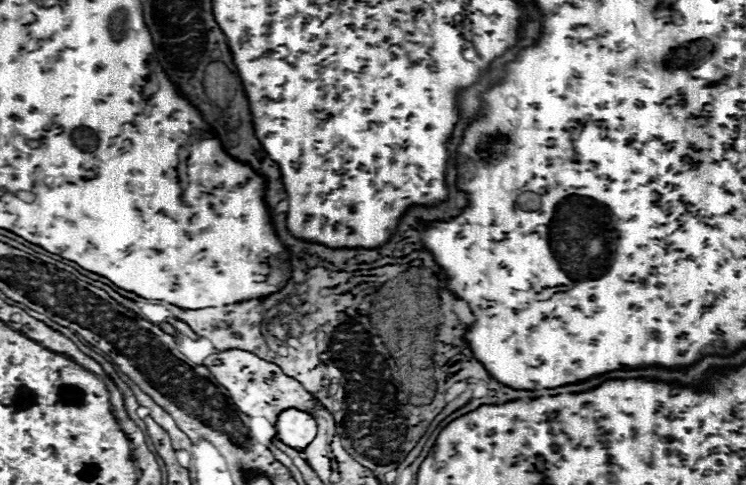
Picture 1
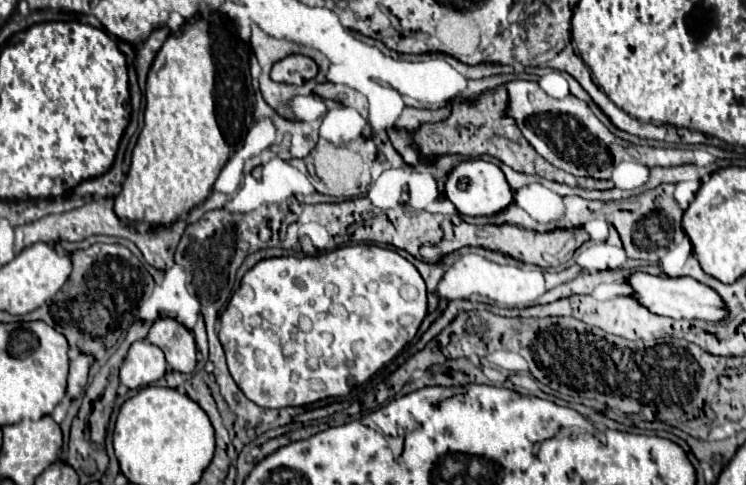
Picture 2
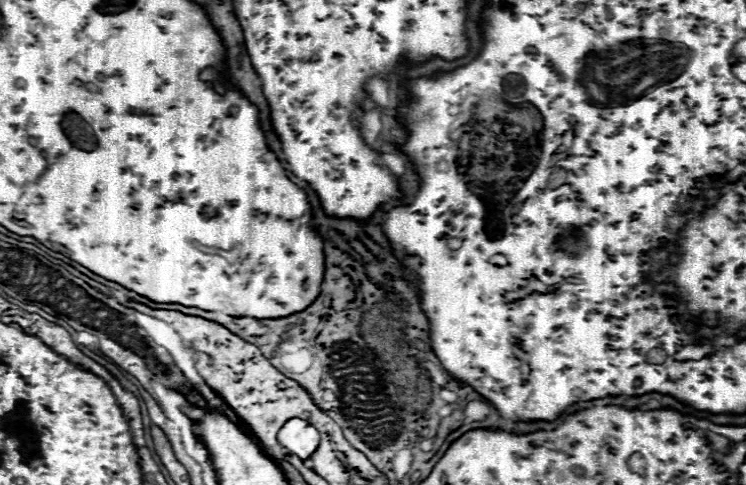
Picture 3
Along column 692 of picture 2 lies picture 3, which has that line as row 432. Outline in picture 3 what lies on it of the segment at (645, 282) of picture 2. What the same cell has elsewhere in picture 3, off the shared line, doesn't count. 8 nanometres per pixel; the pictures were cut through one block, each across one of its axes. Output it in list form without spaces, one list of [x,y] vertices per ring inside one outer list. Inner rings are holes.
[[[292,418],[280,428],[278,442],[288,450],[288,454],[296,454],[300,460],[306,460],[318,448],[320,434],[310,422]]]

